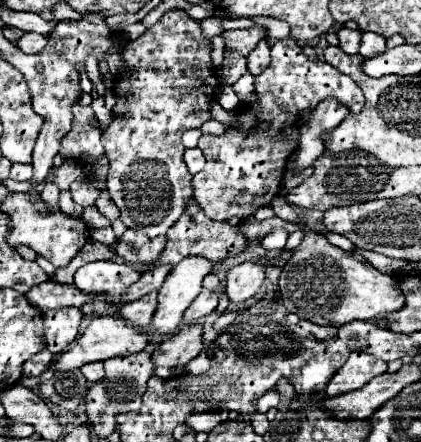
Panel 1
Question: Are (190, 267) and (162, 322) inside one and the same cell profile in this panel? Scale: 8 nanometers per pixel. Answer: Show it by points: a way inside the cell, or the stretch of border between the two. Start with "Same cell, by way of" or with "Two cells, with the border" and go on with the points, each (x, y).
Same cell, by way of (174, 296)

